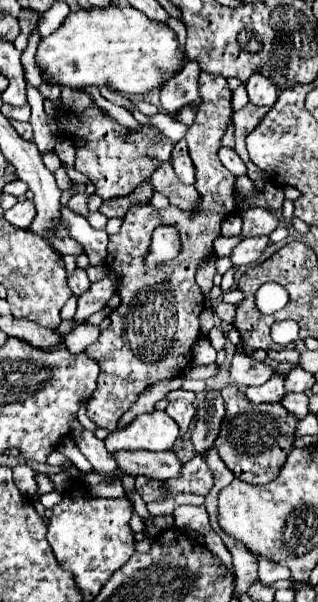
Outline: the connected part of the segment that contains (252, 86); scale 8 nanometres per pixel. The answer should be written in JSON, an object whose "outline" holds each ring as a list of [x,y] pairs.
{"outline":[[[253,74],[247,80],[247,92],[249,92],[249,102],[253,102],[255,106],[271,108],[277,100],[279,88],[269,78],[265,78],[263,74]]]}

